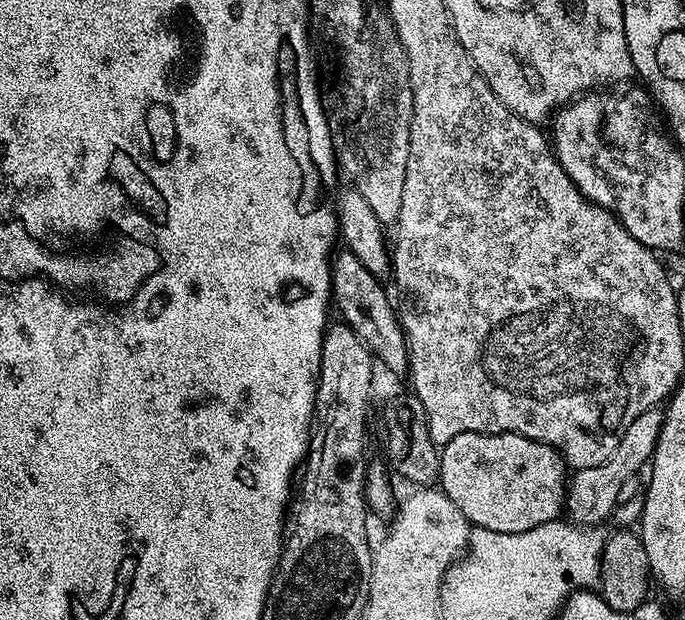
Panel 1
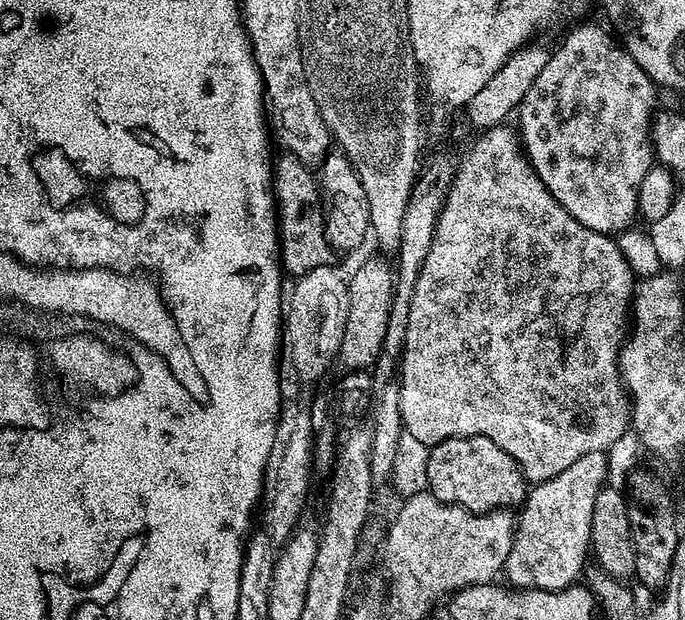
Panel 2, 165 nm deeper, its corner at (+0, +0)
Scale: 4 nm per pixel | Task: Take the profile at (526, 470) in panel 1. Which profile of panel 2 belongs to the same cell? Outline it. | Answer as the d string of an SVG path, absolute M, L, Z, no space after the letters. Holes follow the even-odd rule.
M455 436L444 440L441 444L431 445L428 453L427 491L439 498L443 504L456 504L471 512L494 512L497 510L516 510L523 505L526 497L526 481L520 472L518 462L502 450L502 446L494 446L490 438L481 436Z

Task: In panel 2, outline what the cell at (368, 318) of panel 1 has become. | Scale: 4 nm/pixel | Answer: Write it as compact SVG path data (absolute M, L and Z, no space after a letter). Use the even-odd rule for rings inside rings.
M291 154L277 155L274 160L274 191L278 209L278 239L280 263L292 278L306 274L311 268L333 263L334 249L324 229L326 208L322 203L322 189L313 169Z

